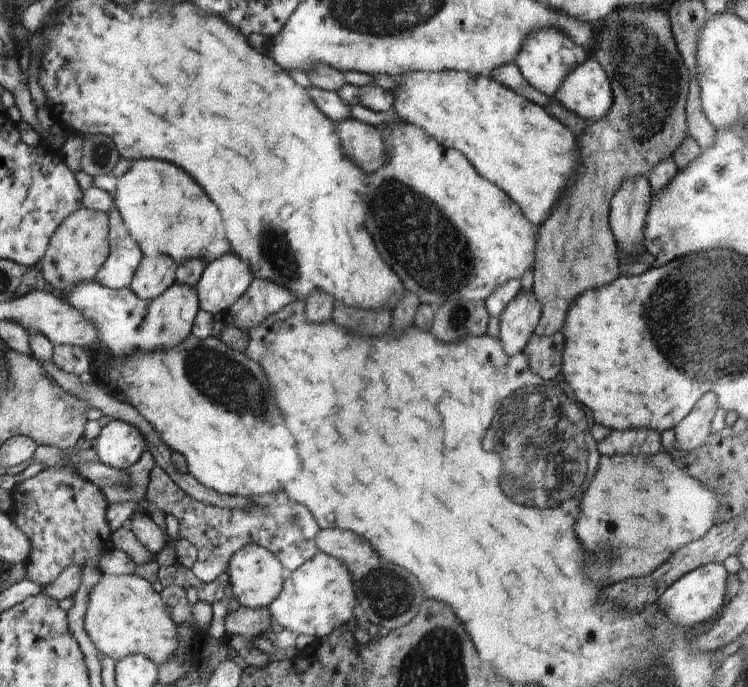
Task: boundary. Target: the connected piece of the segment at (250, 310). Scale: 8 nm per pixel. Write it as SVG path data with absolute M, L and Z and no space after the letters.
M253 279L246 292L222 315L224 323L232 323L239 329L248 330L256 328L267 316L279 311L282 307L296 300L292 291L285 289L274 281Z

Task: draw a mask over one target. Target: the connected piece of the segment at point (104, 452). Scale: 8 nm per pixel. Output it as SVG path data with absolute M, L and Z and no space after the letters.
M112 420L89 445L106 466L125 471L140 460L145 451L145 438L134 425Z

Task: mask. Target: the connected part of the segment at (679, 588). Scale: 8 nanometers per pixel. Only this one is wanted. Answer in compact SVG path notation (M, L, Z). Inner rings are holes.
M707 563L687 572L675 580L658 599L658 607L664 610L669 622L675 627L690 629L696 624L712 622L724 611L726 596L726 572L722 563Z

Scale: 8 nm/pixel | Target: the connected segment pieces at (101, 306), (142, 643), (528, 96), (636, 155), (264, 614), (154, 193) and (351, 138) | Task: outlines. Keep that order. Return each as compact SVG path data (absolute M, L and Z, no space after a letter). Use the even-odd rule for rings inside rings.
M92 279L72 285L67 288L65 294L62 292L61 296L95 326L99 336L98 342L103 342L110 349L111 356L119 359L123 359L126 355L138 349L153 351L177 347L191 333L194 319L200 310L196 288L178 282L172 284L170 288L167 288L160 296L153 298L151 301L136 296L130 288L111 289Z
M102 573L102 578L88 593L86 612L84 613L83 627L90 637L98 653L113 658L118 662L121 658L131 654L141 654L149 658L158 666L173 655L177 649L177 630L175 622L170 618L161 593L156 592L147 580L134 575L111 575Z
M513 62L499 66L490 74L500 84L503 84L514 92L519 93L520 96L523 96L526 100L532 101L534 104L539 104L541 107L544 106L545 108L549 103L550 97L543 95L533 86L530 86L528 82L524 80L522 73Z
M630 4L630 6L622 6L618 12L612 12L604 18L604 28L600 30L600 34L596 36L596 42L592 46L594 50L594 59L600 60L600 64L604 66L604 72L607 74L607 79L610 81L610 86L613 90L612 106L608 112L596 120L590 120L591 124L586 125L584 132L578 137L578 168L568 180L569 185L563 190L560 198L555 202L553 210L548 213L548 216L542 221L542 224L536 229L536 246L535 246L535 263L533 264L533 288L532 291L535 297L541 304L541 317L539 323L536 325L535 332L538 337L552 336L554 333L562 330L566 318L566 313L570 305L575 301L577 296L583 294L584 291L600 288L601 286L610 284L616 280L621 274L620 270L620 256L617 246L617 240L611 231L609 223L609 212L611 209L611 198L614 196L616 189L620 183L627 178L644 177L650 169L654 168L662 160L666 160L673 156L673 152L679 147L679 144L688 135L687 122L685 115L685 104L687 102L687 94L689 93L689 82L691 79L691 72L684 64L682 55L678 52L672 31L671 22L665 8L662 10L650 10L650 8L643 7L638 9L637 6Z
M241 606L225 618L226 635L246 637L252 644L255 639L270 636L276 629L268 608L251 609Z
M132 159L128 170L117 178L113 204L121 214L122 224L140 247L143 256L172 258L176 264L185 263L185 260L191 258L199 258L208 264L228 251L232 252L218 208L180 166L177 167L171 162Z
M348 118L335 123L342 152L368 175L387 161L381 132L372 125Z

